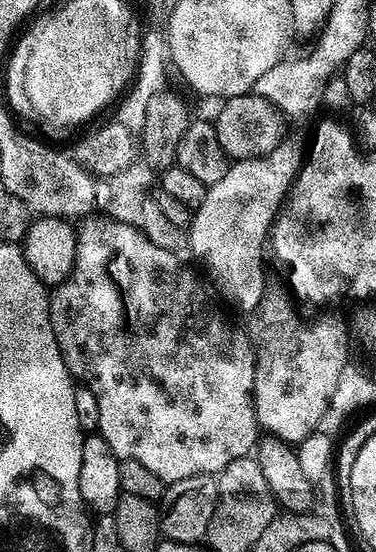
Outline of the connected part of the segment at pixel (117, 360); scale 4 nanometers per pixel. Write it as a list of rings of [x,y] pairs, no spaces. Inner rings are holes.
[[[93,216],[80,227],[77,239],[77,264],[67,281],[52,291],[49,302],[49,315],[61,355],[69,366],[69,373],[74,379],[80,380],[97,394],[99,404],[99,424],[97,430],[111,444],[111,452],[118,458],[139,460],[150,472],[155,472],[159,480],[166,484],[187,480],[187,476],[200,474],[220,474],[231,460],[239,460],[250,453],[249,450],[257,442],[259,427],[257,413],[253,407],[253,389],[255,388],[255,364],[257,355],[254,343],[237,326],[232,326],[225,319],[225,314],[213,303],[214,295],[210,287],[203,281],[202,275],[197,275],[189,266],[184,266],[182,255],[167,252],[167,248],[159,248],[143,232],[122,222],[115,222],[104,216]]]

